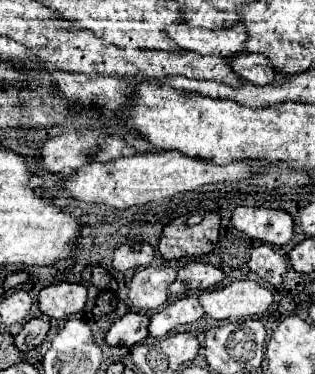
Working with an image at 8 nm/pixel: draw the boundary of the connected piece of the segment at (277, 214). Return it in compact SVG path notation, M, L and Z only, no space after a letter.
M238 206L232 224L254 240L282 246L294 236L294 220L286 210Z

